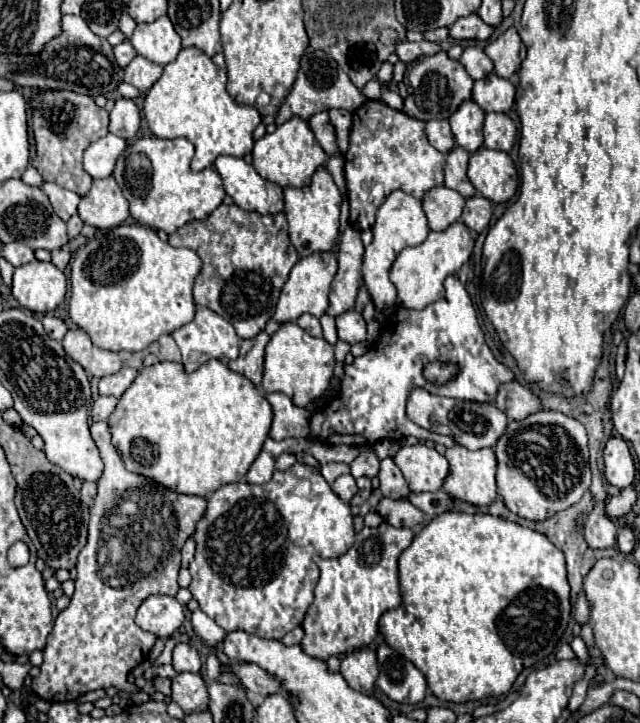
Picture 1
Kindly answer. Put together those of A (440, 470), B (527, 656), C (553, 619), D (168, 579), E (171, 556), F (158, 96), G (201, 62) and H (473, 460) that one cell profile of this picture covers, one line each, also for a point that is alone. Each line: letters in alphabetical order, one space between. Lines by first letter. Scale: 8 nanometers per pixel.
A
B C
D E
F G
H

